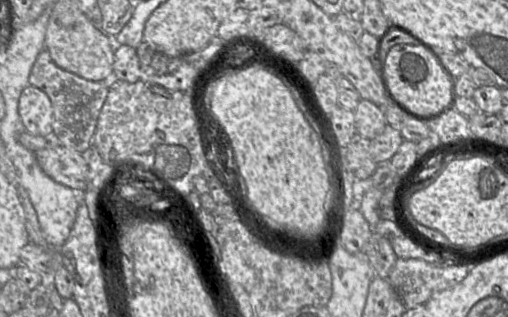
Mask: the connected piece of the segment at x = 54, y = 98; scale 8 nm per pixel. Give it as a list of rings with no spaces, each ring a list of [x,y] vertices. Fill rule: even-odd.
[[[47,49],[36,58],[28,83],[42,90],[50,99],[53,109],[53,134],[67,147],[83,153],[92,145],[101,108],[109,91],[110,81],[90,81],[63,70],[52,60]]]

